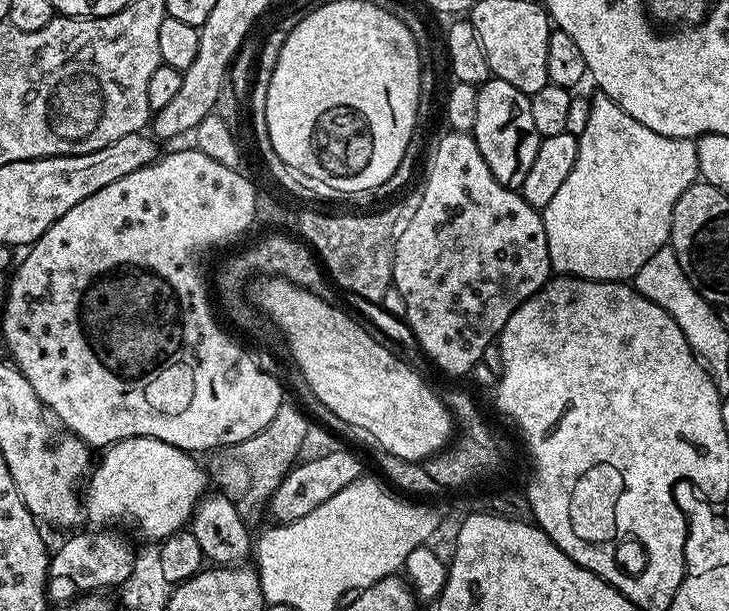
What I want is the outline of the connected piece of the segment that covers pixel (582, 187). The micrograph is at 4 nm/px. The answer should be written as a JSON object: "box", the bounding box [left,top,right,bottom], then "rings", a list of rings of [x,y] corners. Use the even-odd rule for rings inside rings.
{"box":[542,94,700,282],"rings":[[[603,94],[591,97],[589,103],[589,118],[586,120],[585,129],[578,136],[578,158],[574,162],[574,170],[566,174],[566,182],[562,182],[560,189],[555,192],[553,200],[542,210],[544,229],[546,230],[546,246],[550,250],[550,262],[553,273],[560,276],[570,276],[577,280],[610,280],[613,282],[628,282],[646,266],[646,262],[654,255],[654,250],[665,247],[672,235],[672,211],[674,202],[682,198],[682,194],[690,185],[697,183],[700,174],[698,154],[696,153],[695,139],[670,138],[650,130],[650,126],[642,126],[638,118],[630,118],[622,106],[618,106]]]}

